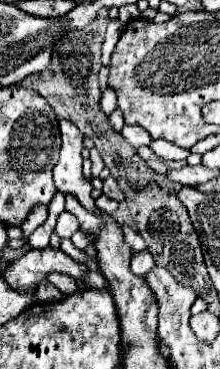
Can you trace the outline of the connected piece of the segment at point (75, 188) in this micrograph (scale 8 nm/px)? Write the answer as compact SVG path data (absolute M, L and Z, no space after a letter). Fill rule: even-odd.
M67 119L59 121L59 130L63 147L59 152L59 163L53 169L55 185L63 193L75 193L75 197L81 201L81 205L89 211L99 211L95 205L95 199L91 199L91 183L81 173L81 151L83 151L83 133Z

